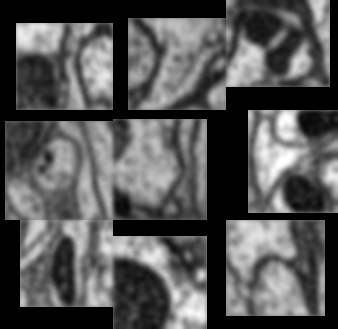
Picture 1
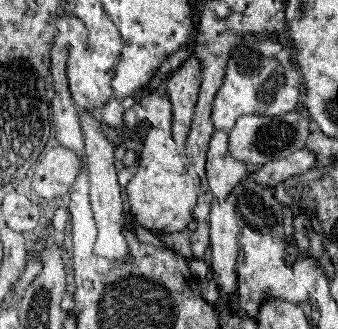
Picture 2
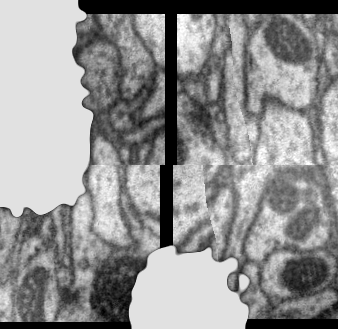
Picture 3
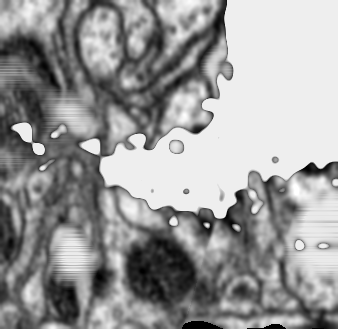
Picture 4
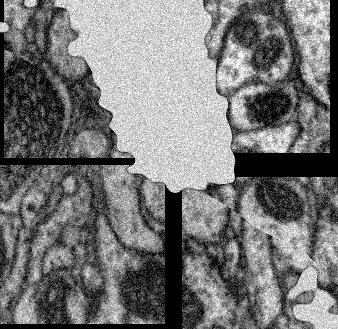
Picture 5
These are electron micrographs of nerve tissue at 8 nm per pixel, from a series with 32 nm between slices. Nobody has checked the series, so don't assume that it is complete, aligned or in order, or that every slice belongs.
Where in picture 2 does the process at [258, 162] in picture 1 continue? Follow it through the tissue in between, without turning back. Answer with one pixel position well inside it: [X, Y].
[224, 172]

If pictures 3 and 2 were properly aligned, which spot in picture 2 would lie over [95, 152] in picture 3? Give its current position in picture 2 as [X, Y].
[91, 151]

